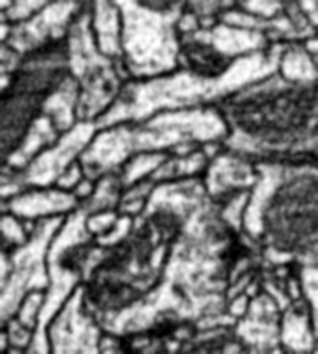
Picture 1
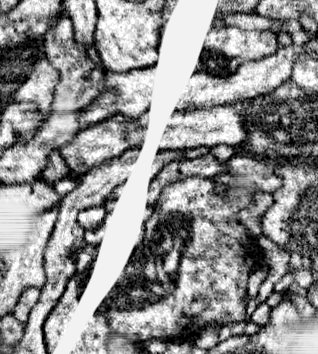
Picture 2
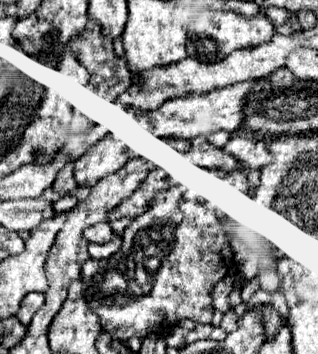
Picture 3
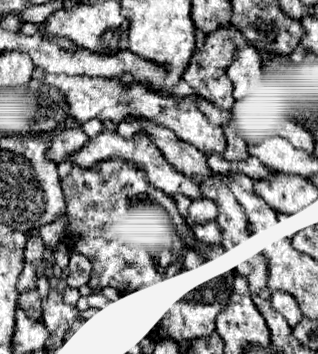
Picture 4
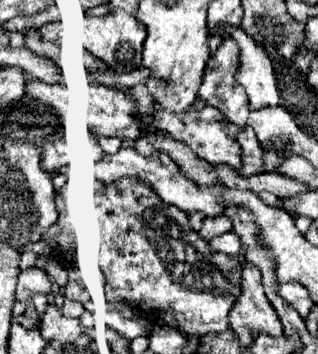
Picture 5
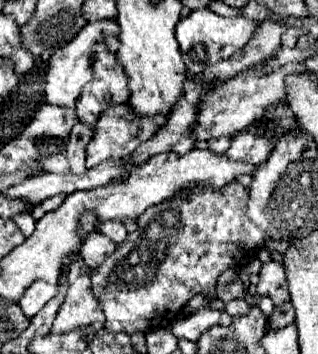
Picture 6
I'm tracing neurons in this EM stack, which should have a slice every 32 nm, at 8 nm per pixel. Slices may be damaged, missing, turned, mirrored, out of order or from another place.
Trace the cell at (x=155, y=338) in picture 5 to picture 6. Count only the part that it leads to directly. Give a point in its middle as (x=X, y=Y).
(x=161, y=342)

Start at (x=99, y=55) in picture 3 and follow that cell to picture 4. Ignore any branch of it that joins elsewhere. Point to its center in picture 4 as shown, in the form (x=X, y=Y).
(x=205, y=74)

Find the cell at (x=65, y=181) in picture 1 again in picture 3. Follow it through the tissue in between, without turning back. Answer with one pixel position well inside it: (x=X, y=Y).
(x=65, y=183)

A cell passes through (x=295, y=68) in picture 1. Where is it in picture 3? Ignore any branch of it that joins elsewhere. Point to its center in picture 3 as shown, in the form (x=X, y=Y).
(x=308, y=66)

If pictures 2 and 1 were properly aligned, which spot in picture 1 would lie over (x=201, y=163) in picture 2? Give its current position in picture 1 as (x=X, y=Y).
(x=193, y=160)

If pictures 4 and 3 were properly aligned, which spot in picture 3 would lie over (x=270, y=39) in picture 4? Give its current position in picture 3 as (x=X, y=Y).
(x=48, y=38)

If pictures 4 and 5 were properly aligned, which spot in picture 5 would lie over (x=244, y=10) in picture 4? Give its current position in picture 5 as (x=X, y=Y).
(x=253, y=14)

